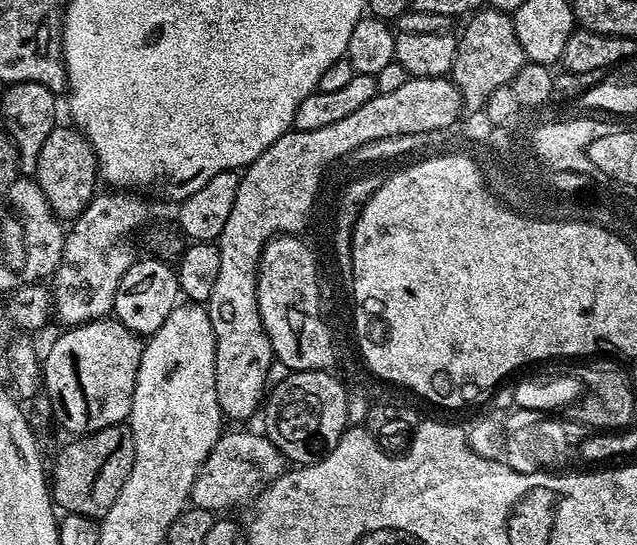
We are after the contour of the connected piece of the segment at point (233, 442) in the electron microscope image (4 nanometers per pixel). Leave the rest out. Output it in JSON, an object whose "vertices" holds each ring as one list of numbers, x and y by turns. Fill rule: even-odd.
{"vertices":[[231,431,220,435,217,445,205,457,202,467,199,469,199,475,193,481,191,486,190,502,201,509,209,509,216,513,223,513,226,507,235,507,242,499,250,500,260,489,274,481,278,475,282,475,285,470,285,460,282,453,267,440,266,434,258,433,254,435,251,431]]}

